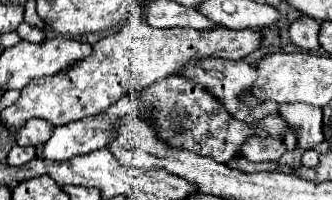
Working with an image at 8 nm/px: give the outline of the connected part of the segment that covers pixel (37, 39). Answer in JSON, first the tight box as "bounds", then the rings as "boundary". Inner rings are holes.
{"bounds":[17,23,45,43],"boundary":[[[21,23],[21,25],[17,27],[17,33],[19,33],[21,39],[25,39],[25,41],[33,41],[33,43],[41,43],[41,41],[45,39],[45,33],[43,33],[41,29],[29,25],[29,23]]]}

